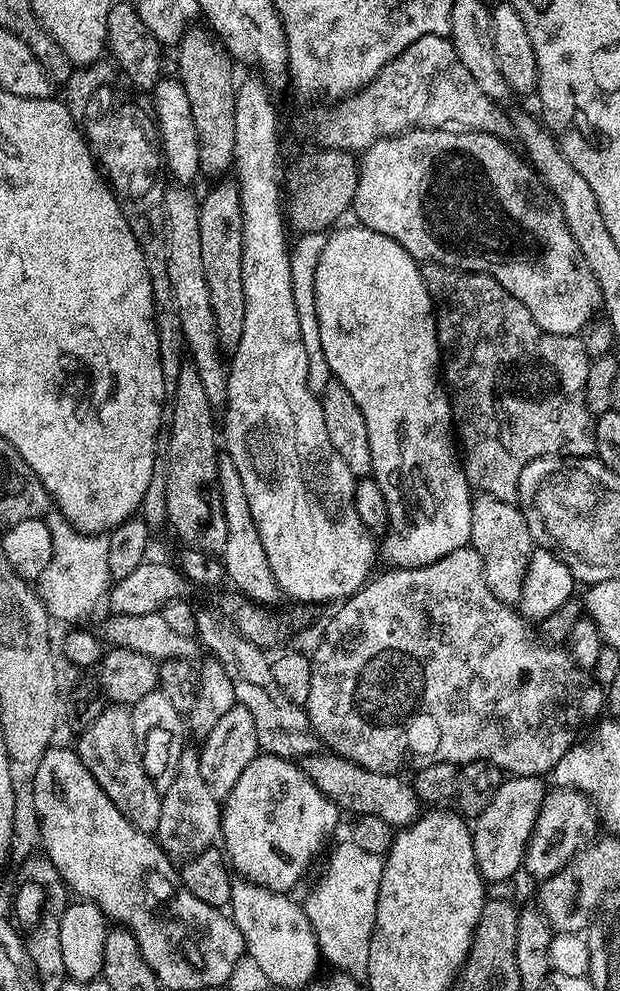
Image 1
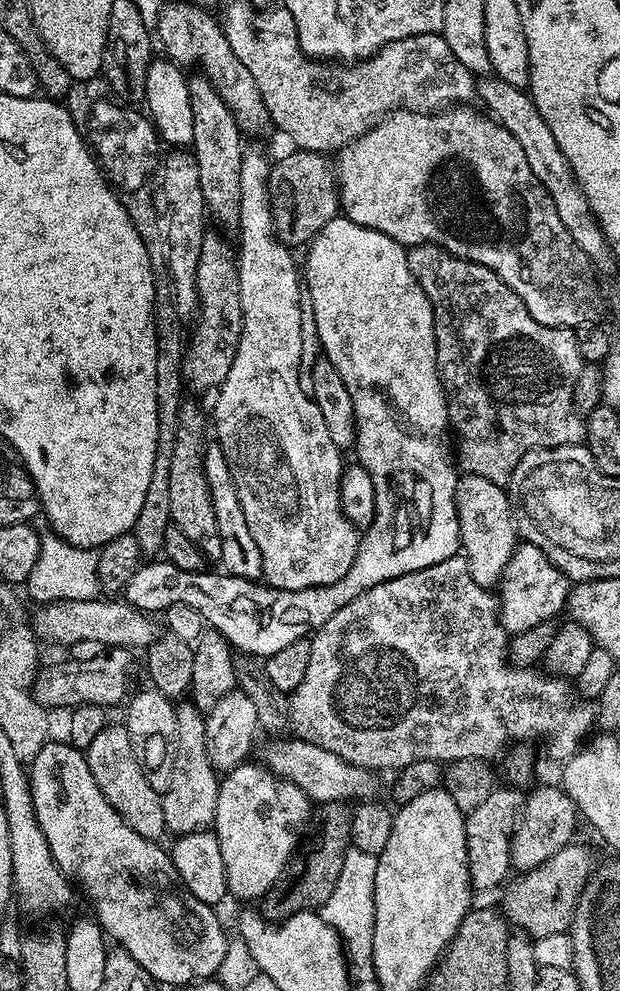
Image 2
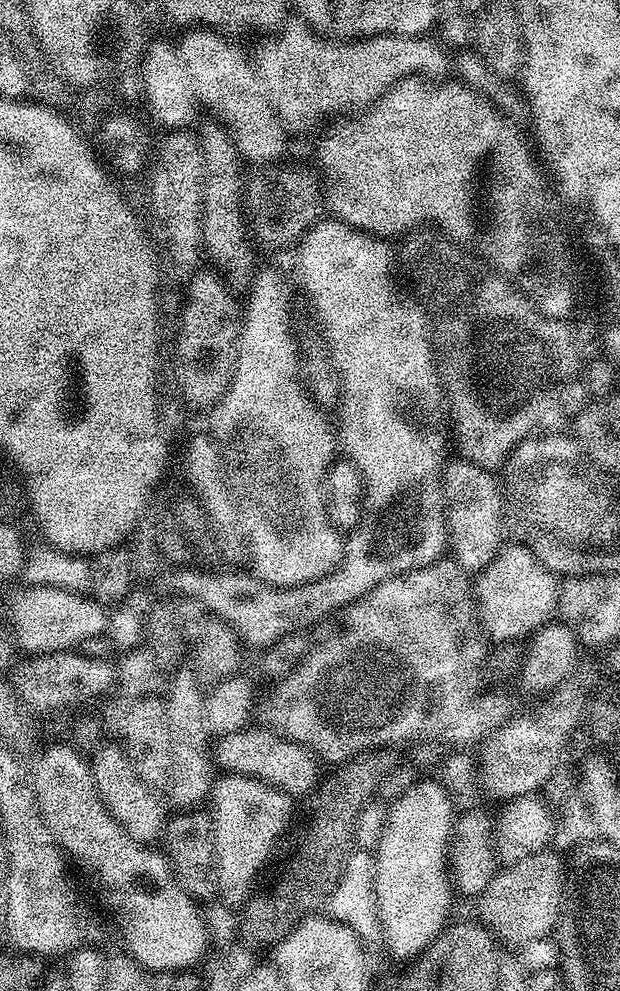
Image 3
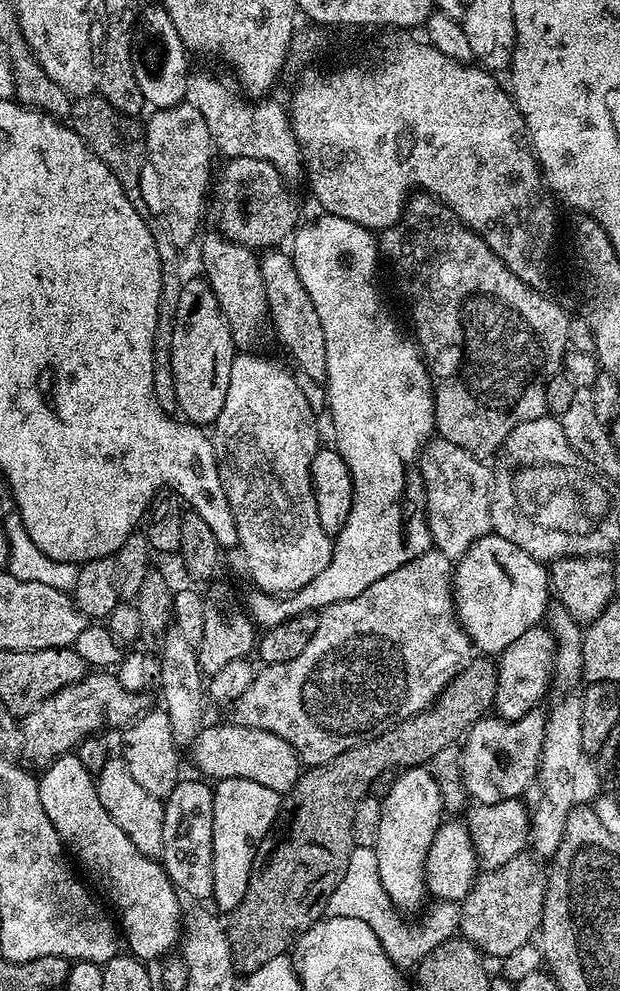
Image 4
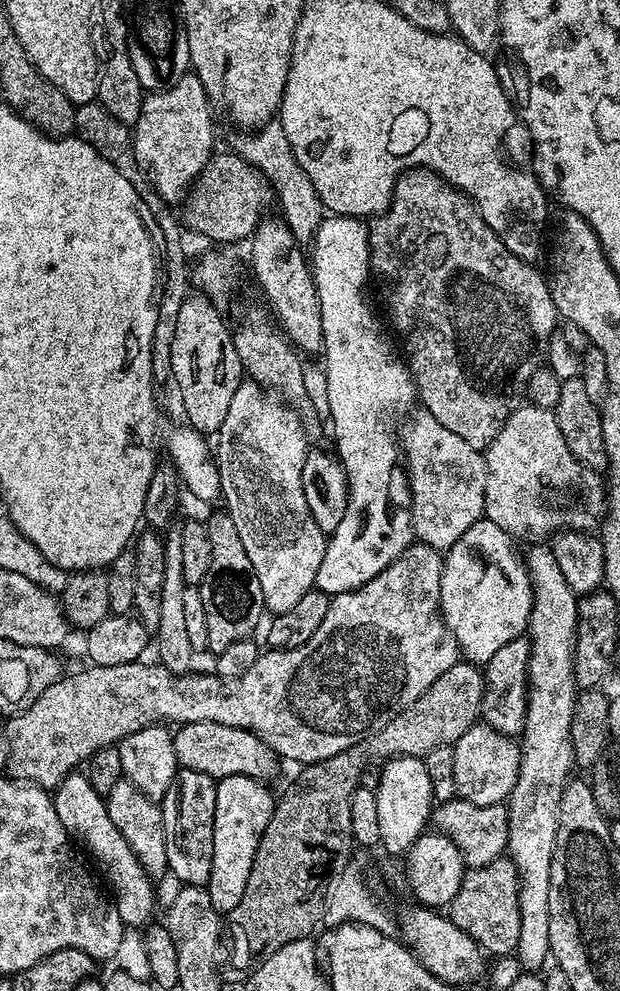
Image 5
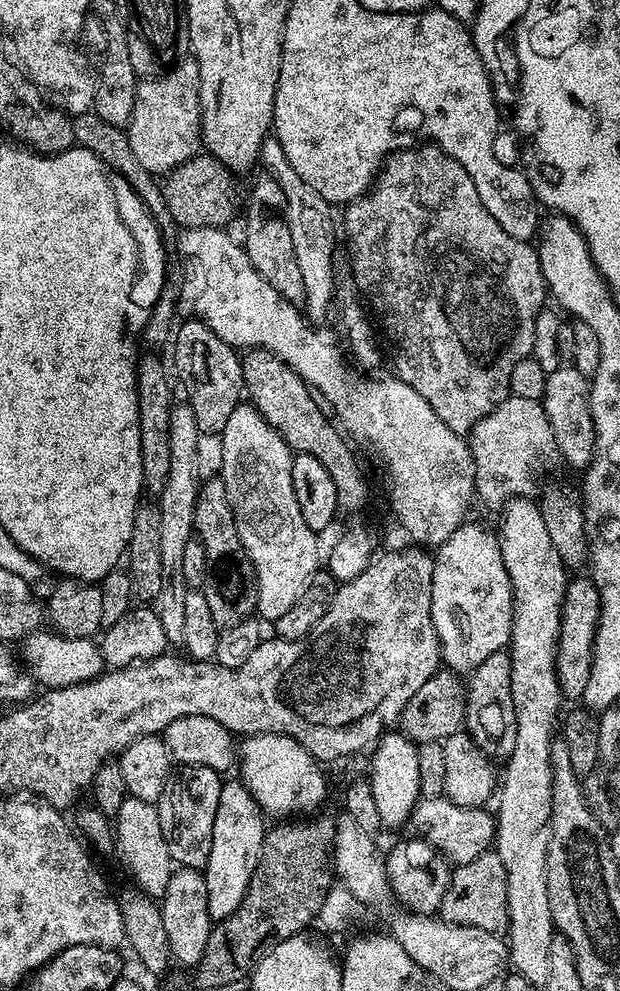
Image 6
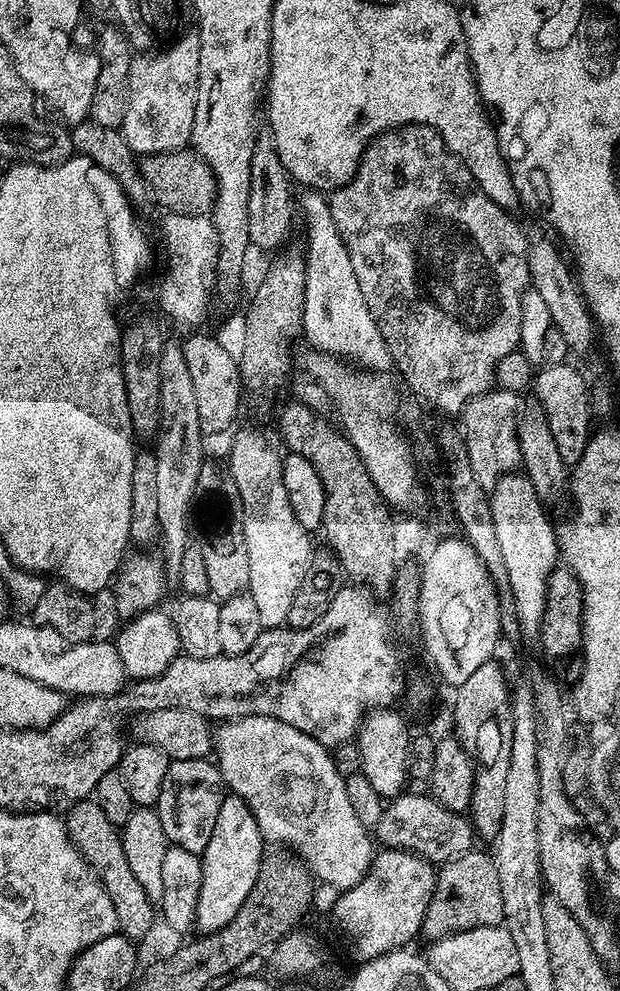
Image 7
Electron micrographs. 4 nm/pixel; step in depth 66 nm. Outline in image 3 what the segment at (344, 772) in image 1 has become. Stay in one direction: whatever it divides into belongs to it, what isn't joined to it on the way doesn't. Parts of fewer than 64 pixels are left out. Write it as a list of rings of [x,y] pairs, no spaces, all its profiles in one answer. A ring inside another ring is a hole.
[[[249,726],[242,732],[219,737],[214,744],[214,764],[221,773],[261,780],[293,798],[311,796],[322,780],[317,757],[301,744],[263,726]]]

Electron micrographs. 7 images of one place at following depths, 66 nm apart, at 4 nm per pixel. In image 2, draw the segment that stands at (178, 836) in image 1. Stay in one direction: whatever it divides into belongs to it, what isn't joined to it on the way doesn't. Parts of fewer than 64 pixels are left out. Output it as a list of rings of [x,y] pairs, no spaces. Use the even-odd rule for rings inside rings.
[[[190,702],[176,704],[176,745],[174,746],[174,766],[170,766],[170,786],[162,793],[162,814],[166,818],[166,829],[172,834],[191,834],[207,829],[216,819],[218,790],[220,780],[216,768],[206,754],[206,730],[204,729],[205,713],[199,712]]]

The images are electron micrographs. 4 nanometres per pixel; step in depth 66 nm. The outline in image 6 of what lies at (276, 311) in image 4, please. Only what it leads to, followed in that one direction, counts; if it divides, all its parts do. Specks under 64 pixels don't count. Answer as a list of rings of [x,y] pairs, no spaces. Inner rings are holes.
[[[260,174],[248,196],[248,217],[244,220],[242,243],[254,270],[274,286],[276,293],[289,302],[300,302],[305,297],[302,273],[298,270],[298,258],[294,258],[294,241],[290,238],[285,210],[286,194],[282,194],[282,186],[278,186],[273,176]]]

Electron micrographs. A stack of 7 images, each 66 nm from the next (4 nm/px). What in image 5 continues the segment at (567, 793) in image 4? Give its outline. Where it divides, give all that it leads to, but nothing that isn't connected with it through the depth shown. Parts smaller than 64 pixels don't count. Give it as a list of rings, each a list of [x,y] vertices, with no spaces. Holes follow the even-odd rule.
[[[536,542],[531,545],[533,548],[529,550],[528,556],[526,552],[526,567],[528,577],[532,583],[532,609],[530,610],[530,618],[526,629],[527,639],[532,645],[532,653],[528,659],[528,705],[526,706],[526,718],[524,722],[524,730],[522,739],[519,741],[520,746],[520,769],[518,770],[518,782],[514,782],[512,793],[508,795],[506,807],[508,810],[508,846],[507,855],[514,862],[516,872],[520,876],[520,889],[518,890],[518,910],[520,911],[520,929],[518,930],[518,946],[514,953],[515,957],[520,961],[521,969],[529,972],[539,973],[540,967],[544,964],[544,959],[549,959],[548,938],[550,936],[549,920],[550,920],[550,862],[554,858],[554,842],[556,841],[556,831],[558,830],[558,818],[560,817],[560,799],[566,785],[569,784],[570,777],[574,772],[574,763],[571,748],[571,716],[574,714],[576,697],[578,689],[576,679],[574,678],[574,658],[573,652],[576,651],[576,626],[578,623],[578,597],[576,593],[570,590],[570,586],[566,586],[566,578],[562,578],[562,570],[558,570],[558,561],[555,560],[551,547],[545,546],[543,543]]]

